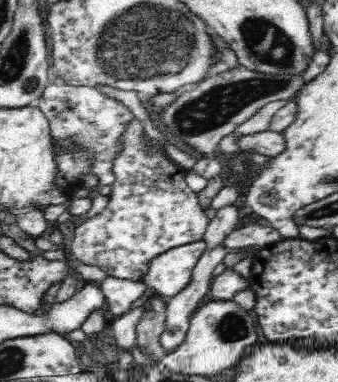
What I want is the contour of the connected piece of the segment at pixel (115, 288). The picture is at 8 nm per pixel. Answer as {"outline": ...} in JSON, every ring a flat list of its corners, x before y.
{"outline":[[109,276,97,284,107,301,104,310,109,321,131,310,133,303,143,296,146,288,142,280,135,282]]}

